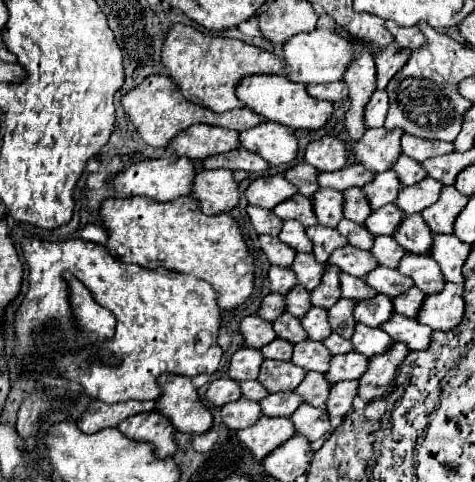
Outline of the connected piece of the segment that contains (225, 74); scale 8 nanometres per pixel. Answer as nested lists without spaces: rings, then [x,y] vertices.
[[[186,24],[172,26],[162,48],[162,62],[186,100],[216,112],[228,112],[244,106],[236,98],[236,86],[242,78],[254,74],[278,74],[284,68],[284,60],[268,50],[256,48],[242,40],[208,36]]]

